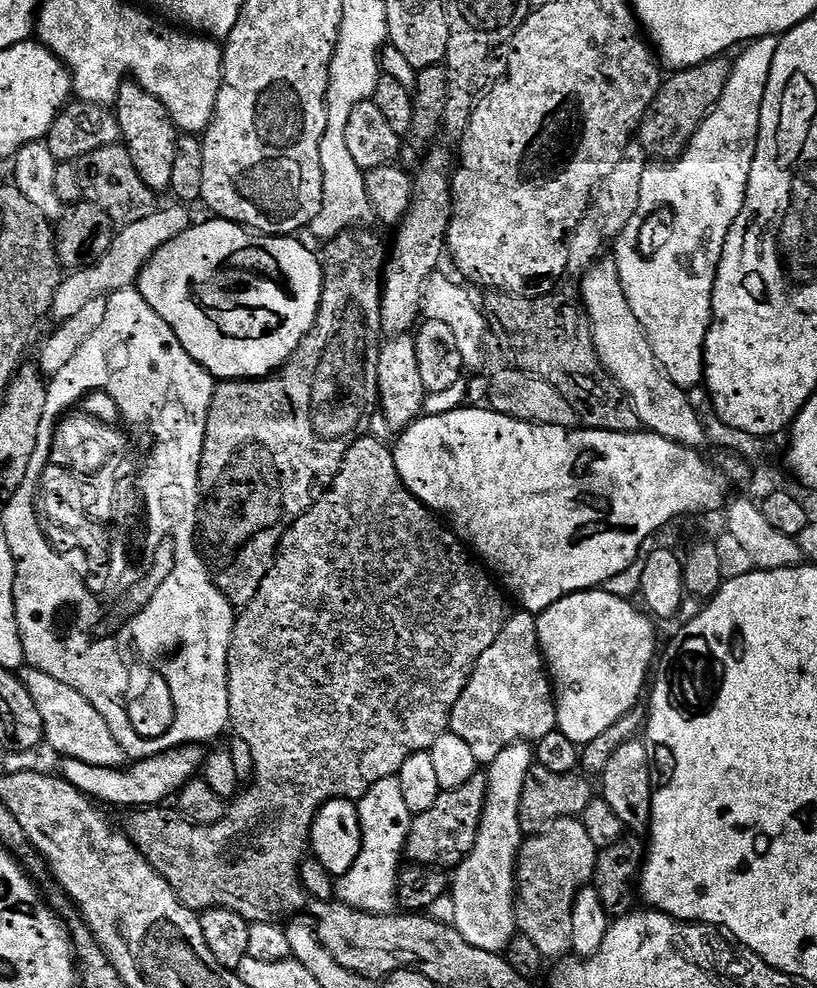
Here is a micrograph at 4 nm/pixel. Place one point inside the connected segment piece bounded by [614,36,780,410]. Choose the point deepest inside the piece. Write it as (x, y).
(671, 293)

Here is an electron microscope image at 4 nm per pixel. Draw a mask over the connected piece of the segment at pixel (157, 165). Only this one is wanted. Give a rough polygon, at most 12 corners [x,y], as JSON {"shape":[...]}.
{"shape":[[125,82],[114,113],[152,192],[167,193],[178,129],[166,106]]}

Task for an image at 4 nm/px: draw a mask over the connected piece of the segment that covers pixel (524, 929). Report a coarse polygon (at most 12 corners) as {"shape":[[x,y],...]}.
{"shape":[[583,819],[520,845],[516,926],[545,961],[572,952],[597,849]]}

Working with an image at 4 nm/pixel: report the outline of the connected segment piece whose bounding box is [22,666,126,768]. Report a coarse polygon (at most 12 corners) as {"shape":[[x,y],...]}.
{"shape":[[31,666],[22,679],[57,757],[125,763],[106,718],[66,682]]}

